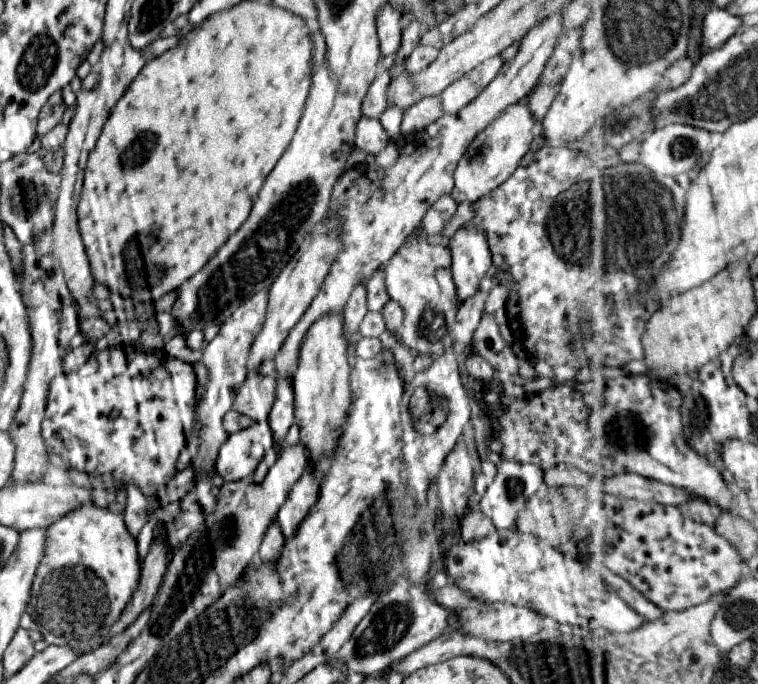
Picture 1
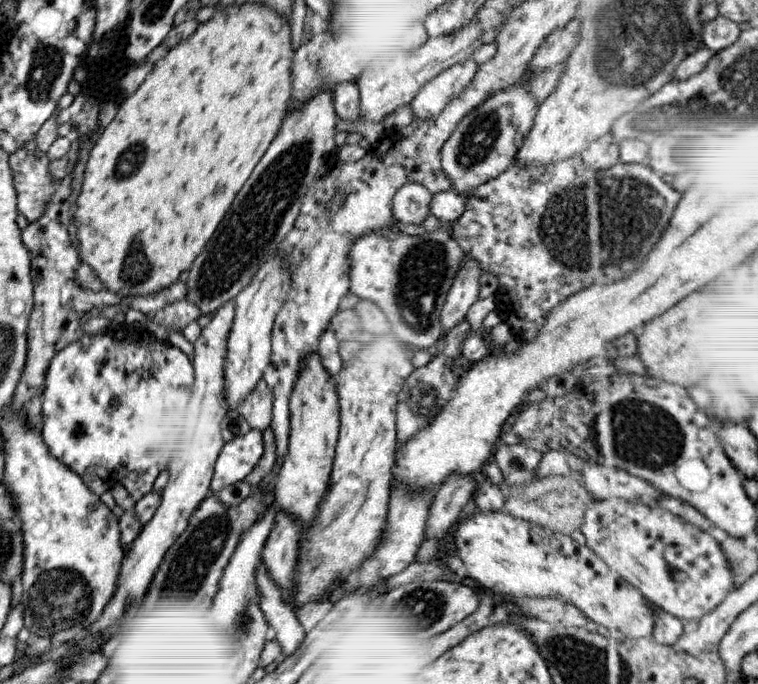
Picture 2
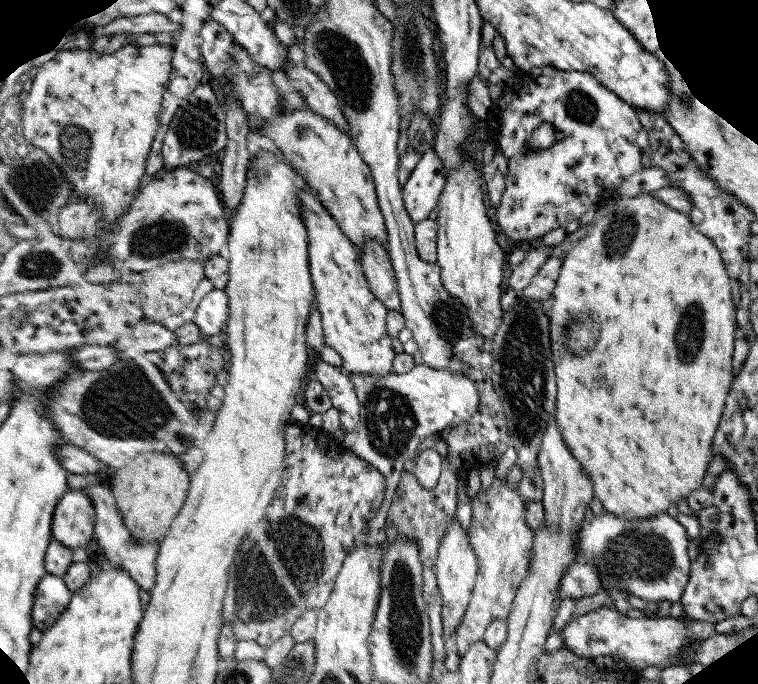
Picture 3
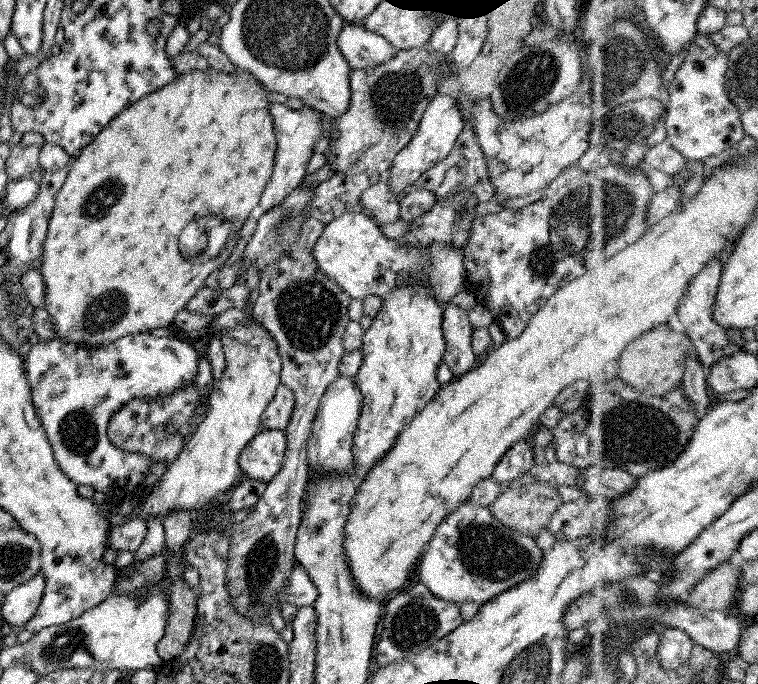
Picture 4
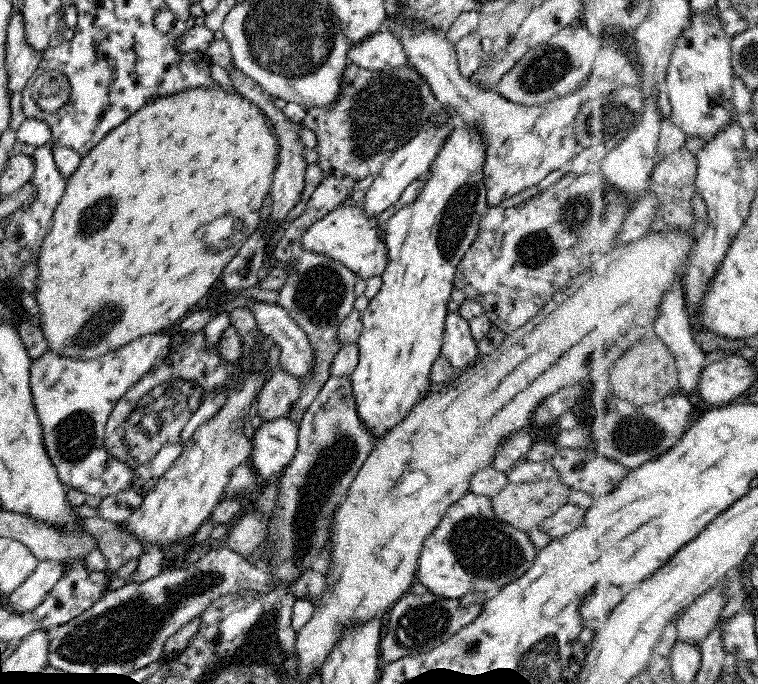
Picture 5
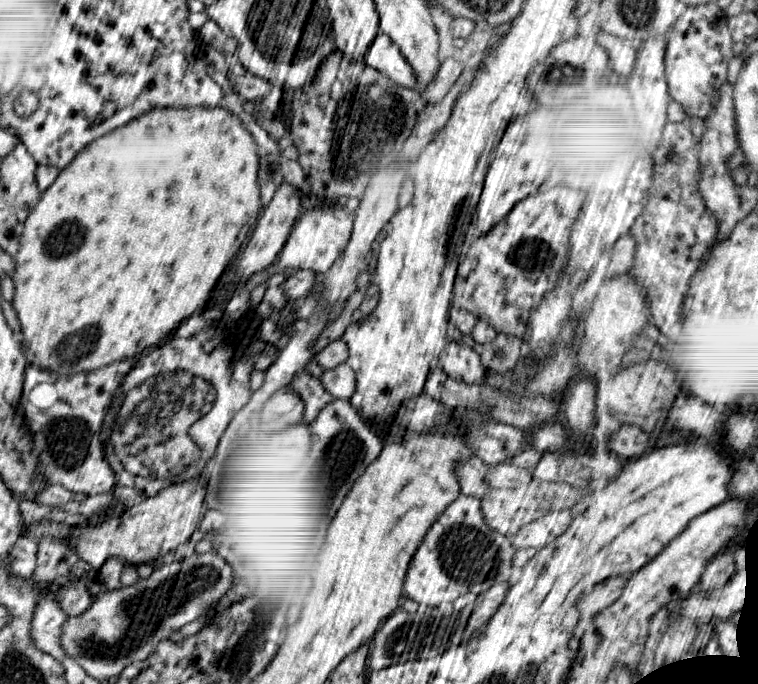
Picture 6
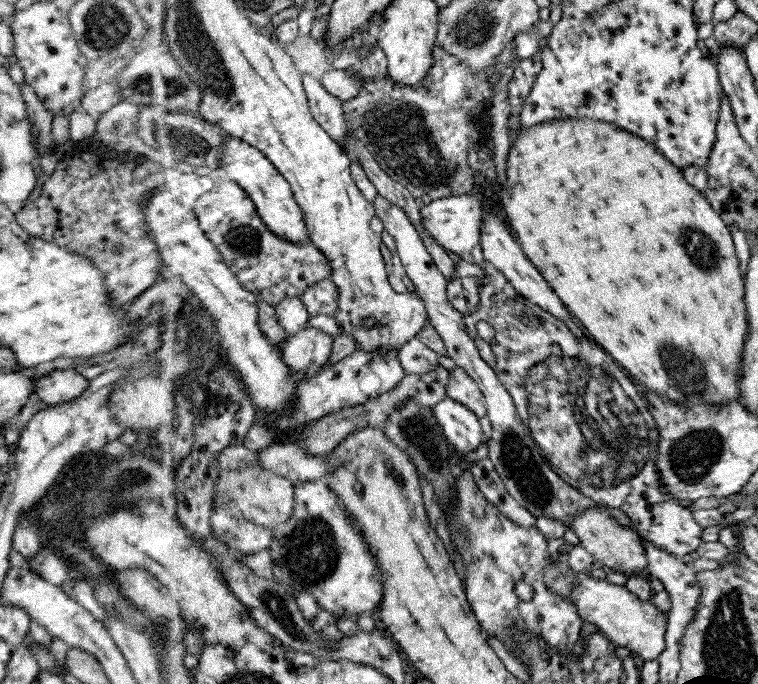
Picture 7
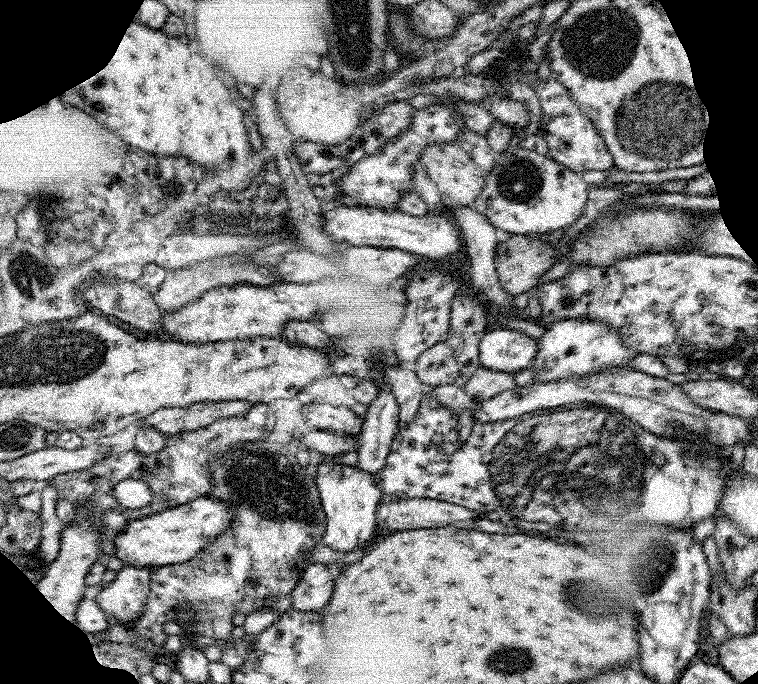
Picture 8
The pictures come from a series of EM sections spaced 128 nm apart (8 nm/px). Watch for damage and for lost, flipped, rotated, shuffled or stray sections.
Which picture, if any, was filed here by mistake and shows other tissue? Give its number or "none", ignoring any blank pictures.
none

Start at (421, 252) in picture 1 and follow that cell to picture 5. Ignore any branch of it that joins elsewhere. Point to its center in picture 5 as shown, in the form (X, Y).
(348, 235)

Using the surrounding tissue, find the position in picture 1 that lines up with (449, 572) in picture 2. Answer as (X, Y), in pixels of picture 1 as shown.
(430, 588)

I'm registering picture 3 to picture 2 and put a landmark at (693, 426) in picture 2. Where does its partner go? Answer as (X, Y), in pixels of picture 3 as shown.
(95, 436)

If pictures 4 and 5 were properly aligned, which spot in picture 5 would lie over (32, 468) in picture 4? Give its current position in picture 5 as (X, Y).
(33, 469)

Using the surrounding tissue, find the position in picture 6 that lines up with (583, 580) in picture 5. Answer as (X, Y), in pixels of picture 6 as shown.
(572, 586)

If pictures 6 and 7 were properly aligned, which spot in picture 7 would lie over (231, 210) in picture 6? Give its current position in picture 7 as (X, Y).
(521, 206)

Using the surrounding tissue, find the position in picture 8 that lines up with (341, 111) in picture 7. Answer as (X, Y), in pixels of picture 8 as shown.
(177, 433)

